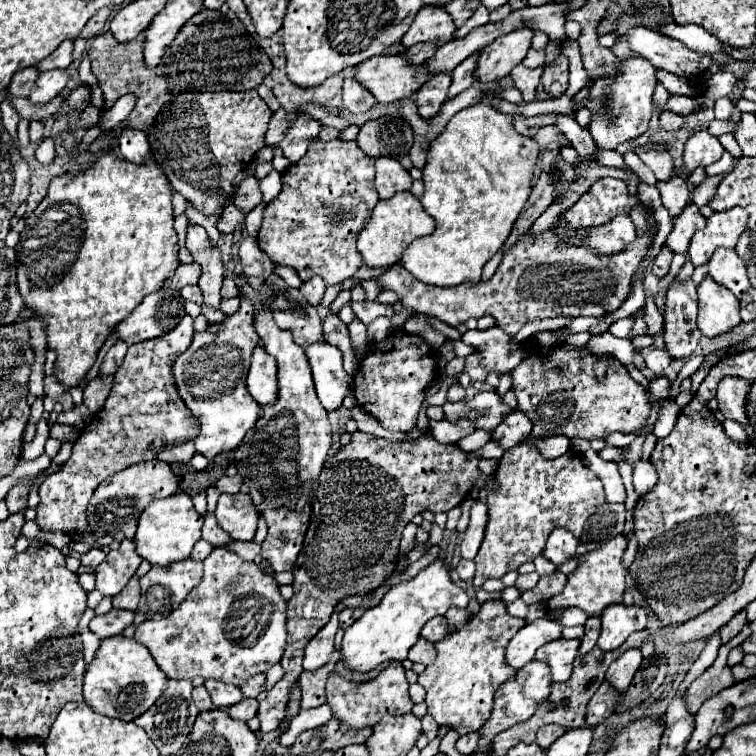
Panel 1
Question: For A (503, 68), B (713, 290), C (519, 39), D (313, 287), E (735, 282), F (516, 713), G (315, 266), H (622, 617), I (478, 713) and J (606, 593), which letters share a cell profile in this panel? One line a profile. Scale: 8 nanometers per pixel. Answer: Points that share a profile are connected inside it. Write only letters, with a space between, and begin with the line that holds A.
A C
B
D
E
F
G
H
I
J

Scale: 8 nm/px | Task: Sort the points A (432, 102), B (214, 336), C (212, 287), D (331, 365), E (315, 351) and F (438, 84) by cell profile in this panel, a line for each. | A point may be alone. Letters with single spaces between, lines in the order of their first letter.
A F
B
C
D E

